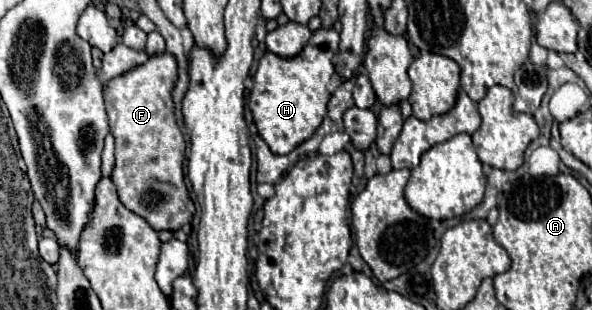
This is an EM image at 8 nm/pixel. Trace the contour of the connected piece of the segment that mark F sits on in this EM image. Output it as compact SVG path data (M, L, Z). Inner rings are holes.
M170 53L152 55L144 65L114 77L104 87L106 113L116 139L116 165L112 181L118 197L130 211L144 217L156 231L176 231L194 215L194 203L184 185L184 137L174 119L174 103L170 97L176 79L176 61ZM150 179L170 183L176 191L150 191Z

